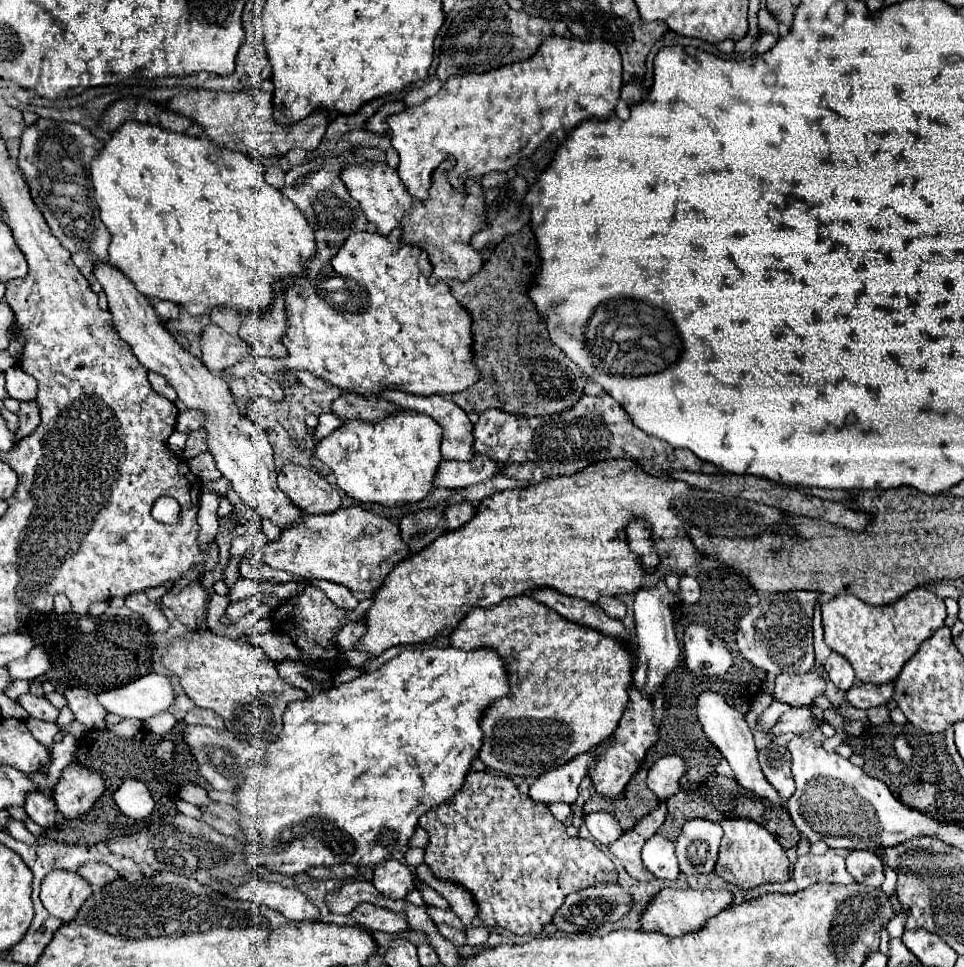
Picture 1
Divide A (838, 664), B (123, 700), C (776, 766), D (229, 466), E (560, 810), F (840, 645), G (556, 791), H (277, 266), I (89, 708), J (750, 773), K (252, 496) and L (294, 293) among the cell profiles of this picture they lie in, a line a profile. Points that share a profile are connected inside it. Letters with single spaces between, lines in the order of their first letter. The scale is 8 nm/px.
A
B
C
D K
E
F
G
H
I
J
L

